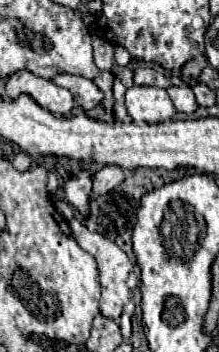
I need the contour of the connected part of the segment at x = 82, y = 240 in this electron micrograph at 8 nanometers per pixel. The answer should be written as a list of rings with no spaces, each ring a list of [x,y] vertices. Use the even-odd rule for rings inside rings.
[[[77,218],[71,220],[71,230],[73,230],[73,236],[75,236],[77,244],[79,244],[85,252],[89,252],[89,254],[95,258],[95,262],[97,262],[99,280],[101,280],[101,288],[103,288],[103,292],[101,292],[101,314],[107,316],[107,318],[117,320],[117,318],[121,316],[121,312],[123,312],[125,302],[129,300],[127,276],[129,276],[129,272],[131,272],[131,268],[133,268],[131,260],[127,258],[127,254],[125,254],[113,240],[109,240],[109,238],[97,234],[97,232],[89,232],[87,226],[81,224]]]

